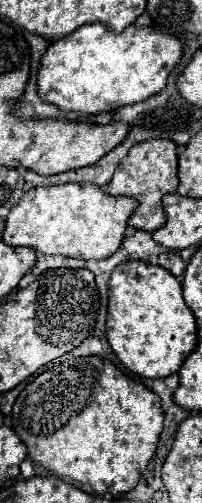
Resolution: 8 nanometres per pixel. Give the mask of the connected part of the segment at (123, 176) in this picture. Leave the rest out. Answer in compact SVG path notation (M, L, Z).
M148 140L142 144L136 144L120 162L120 166L116 168L110 184L108 184L108 192L118 196L130 196L134 200L138 200L138 210L130 216L130 224L138 230L148 230L154 232L156 228L162 228L162 224L166 224L166 214L162 208L162 196L176 192L178 188L178 170L176 170L176 144L172 140Z

